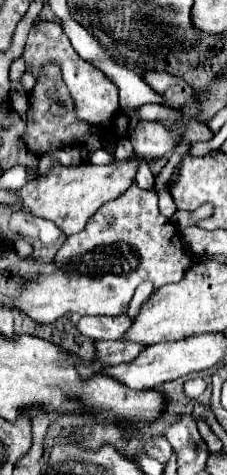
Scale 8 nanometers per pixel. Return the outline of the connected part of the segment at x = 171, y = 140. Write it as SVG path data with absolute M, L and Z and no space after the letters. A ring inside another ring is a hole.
M144 121L138 123L138 127L132 133L132 145L138 157L144 157L146 161L158 159L164 153L168 153L178 141L182 139L180 129L168 131L164 125L156 121Z

